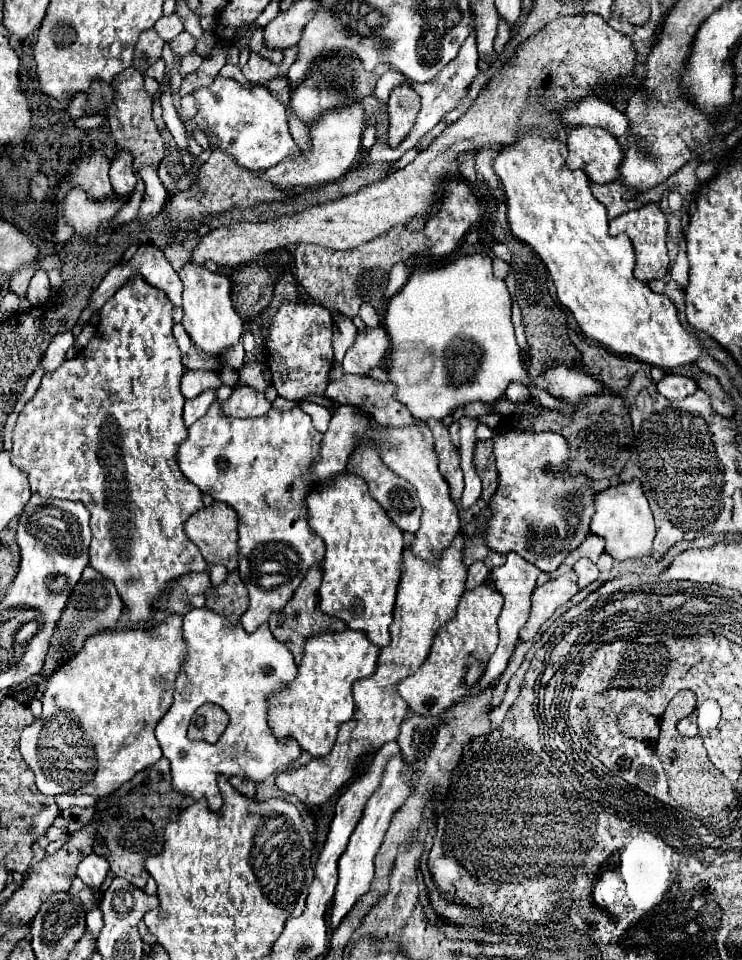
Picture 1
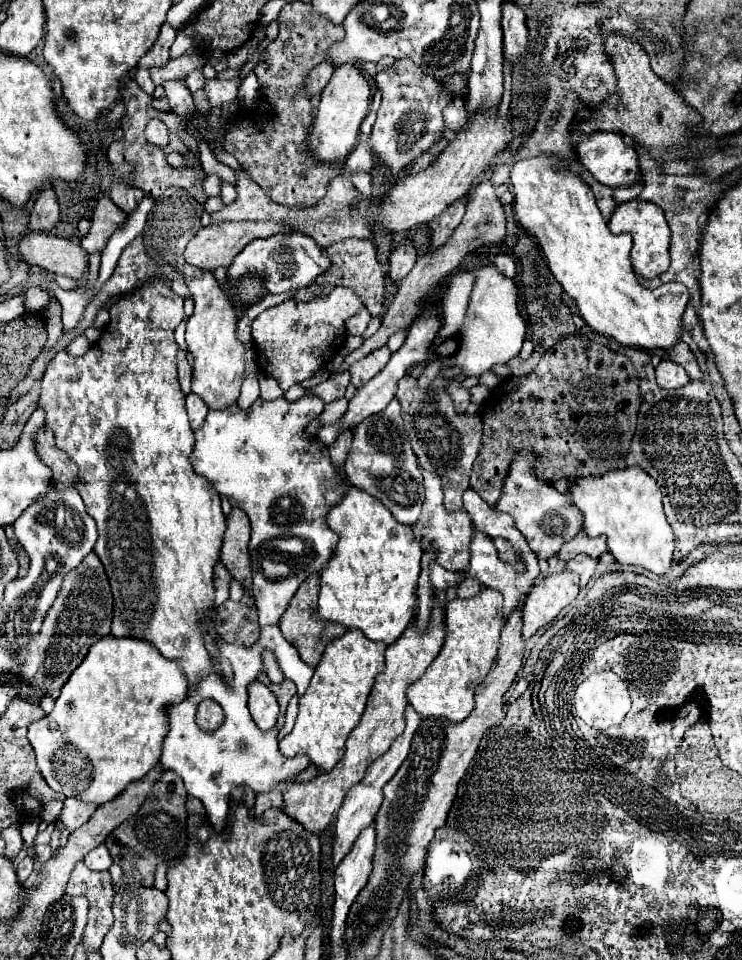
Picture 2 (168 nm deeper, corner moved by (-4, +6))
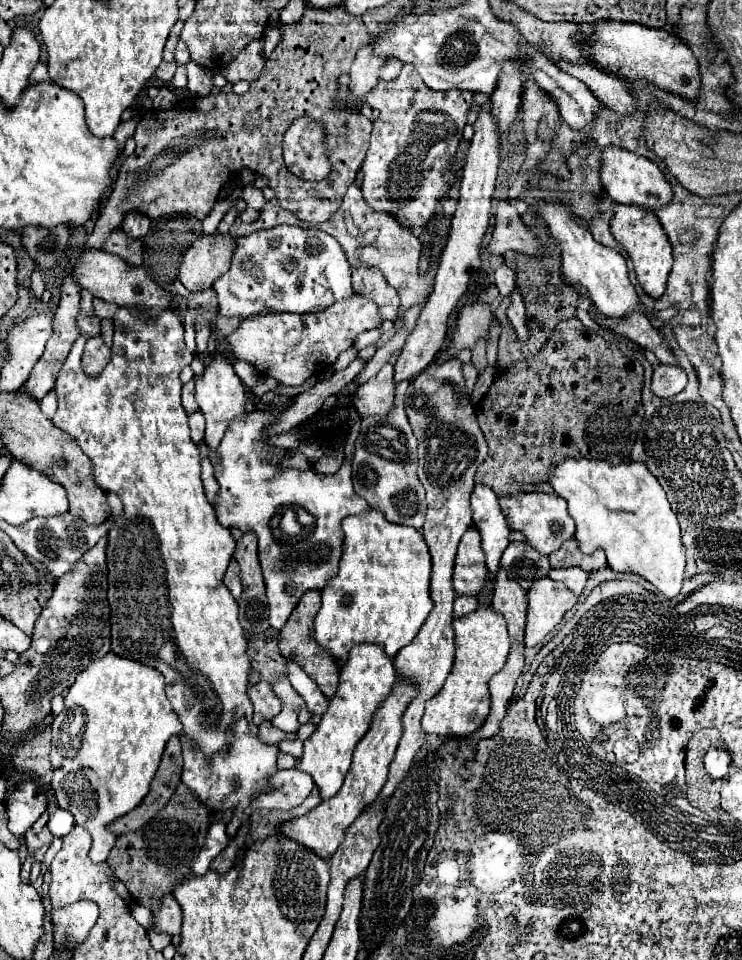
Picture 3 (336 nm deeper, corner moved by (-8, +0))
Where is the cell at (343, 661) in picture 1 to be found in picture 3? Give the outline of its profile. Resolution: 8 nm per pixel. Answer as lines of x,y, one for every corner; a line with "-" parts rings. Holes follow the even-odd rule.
360,643
350,649
350,655
340,669
340,683
336,695
328,699
328,709
322,715
320,723
316,725
314,733
304,741
302,757
292,757
286,753
278,755
280,769
300,769
312,775
314,783
320,789
322,799
330,799
342,787
344,775
348,773
352,751
356,743
368,731
370,719
380,705
380,701
390,693
390,687
396,681
396,669
392,659
384,653
382,645
368,645

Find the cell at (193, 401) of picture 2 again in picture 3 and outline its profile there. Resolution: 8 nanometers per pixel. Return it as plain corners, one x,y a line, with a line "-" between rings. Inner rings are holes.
198,409
190,415
190,437
194,443
200,443
204,439
204,429
206,429
206,419
204,413

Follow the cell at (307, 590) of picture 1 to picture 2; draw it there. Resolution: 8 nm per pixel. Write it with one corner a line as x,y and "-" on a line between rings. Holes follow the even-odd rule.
312,573
310,577
306,577
306,581
300,585
300,589
296,591
296,595
292,597
288,609
284,611
278,627
282,631
282,635
286,637
286,641
290,641
304,663
308,663
310,667
316,667
320,663
320,657
324,653
324,649
328,647
328,643
332,643
334,639
342,637
346,633
346,629
338,623
330,623
330,621
322,621
316,613
318,607
318,591
320,591
320,575

